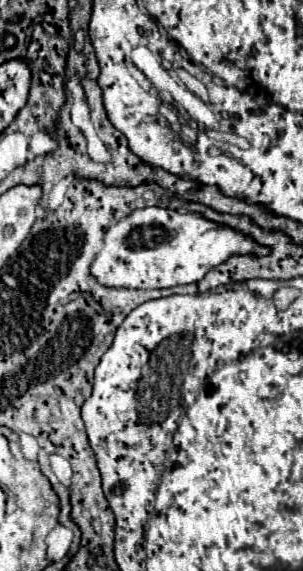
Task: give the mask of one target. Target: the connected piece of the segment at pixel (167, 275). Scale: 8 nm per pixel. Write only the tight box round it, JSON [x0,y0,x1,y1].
[90,208,268,288]

